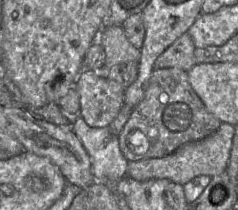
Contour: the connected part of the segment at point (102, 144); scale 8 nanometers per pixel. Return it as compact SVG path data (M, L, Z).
M78 115L72 117L71 127L90 157L95 182L113 185L127 176L129 161L121 152L119 137L108 126L91 127Z

